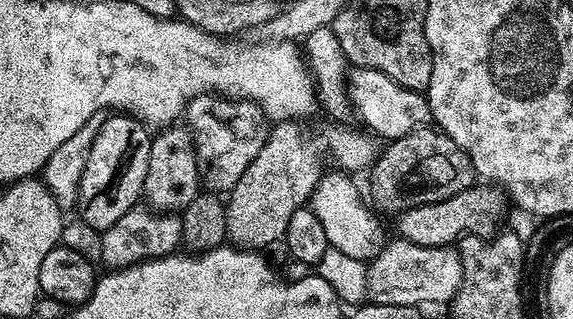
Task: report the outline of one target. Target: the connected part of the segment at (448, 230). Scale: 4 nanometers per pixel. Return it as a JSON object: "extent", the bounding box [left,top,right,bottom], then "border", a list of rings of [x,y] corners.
{"extent":[395,184,506,246],"border":[[[473,184],[468,190],[458,192],[458,196],[450,196],[446,200],[438,200],[437,202],[404,210],[395,219],[395,233],[406,239],[407,242],[413,242],[419,246],[452,246],[457,239],[465,234],[488,236],[497,229],[496,221],[504,214],[504,202],[506,203],[505,195],[495,185]]]}

